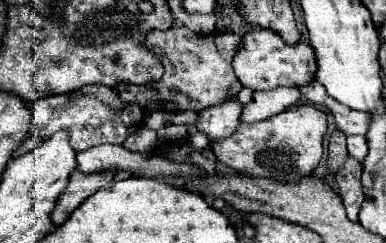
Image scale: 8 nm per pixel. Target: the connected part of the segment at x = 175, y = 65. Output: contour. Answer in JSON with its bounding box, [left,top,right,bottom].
[114,26,242,112]

